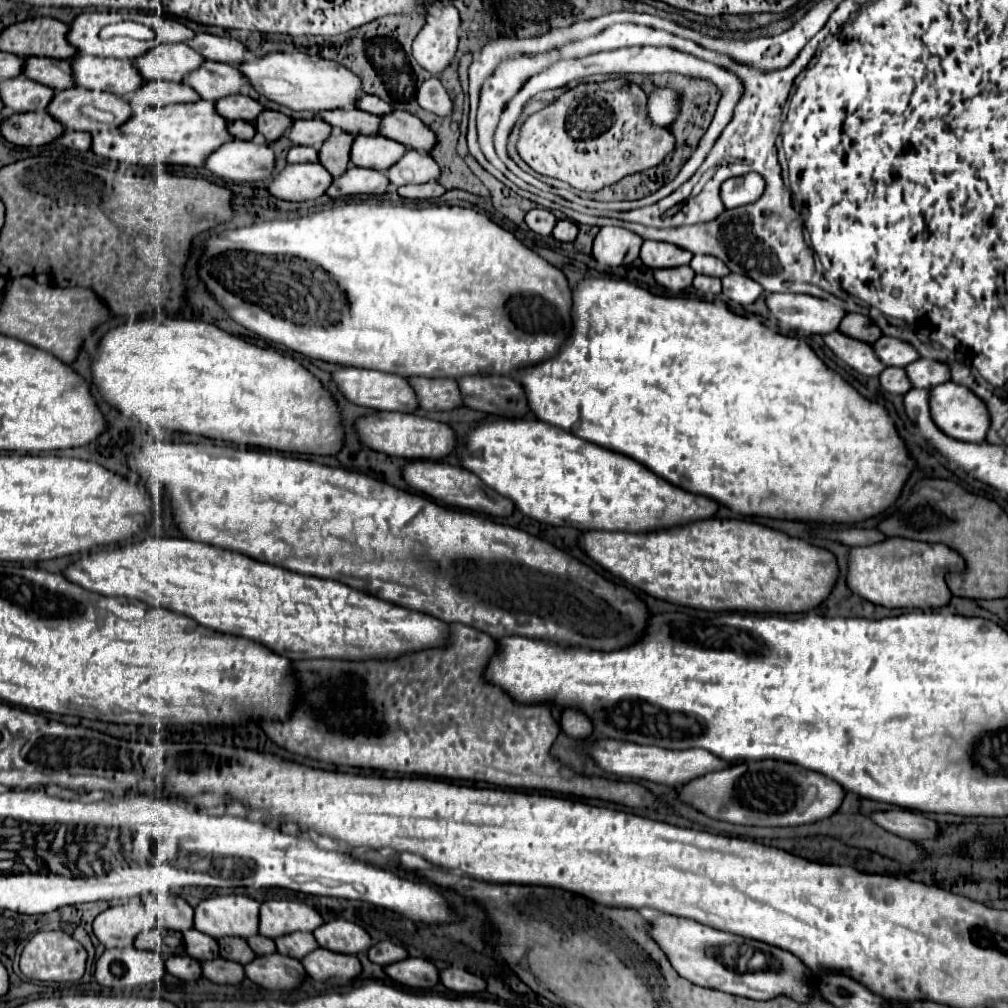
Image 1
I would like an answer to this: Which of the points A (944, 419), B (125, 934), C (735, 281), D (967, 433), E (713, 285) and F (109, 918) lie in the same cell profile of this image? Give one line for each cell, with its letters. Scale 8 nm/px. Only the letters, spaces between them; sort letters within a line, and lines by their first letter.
A D
B F
C
E

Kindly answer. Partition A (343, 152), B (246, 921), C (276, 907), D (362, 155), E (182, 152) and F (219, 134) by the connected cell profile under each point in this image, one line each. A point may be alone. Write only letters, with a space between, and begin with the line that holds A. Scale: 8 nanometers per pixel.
A
B
C
D
E F

